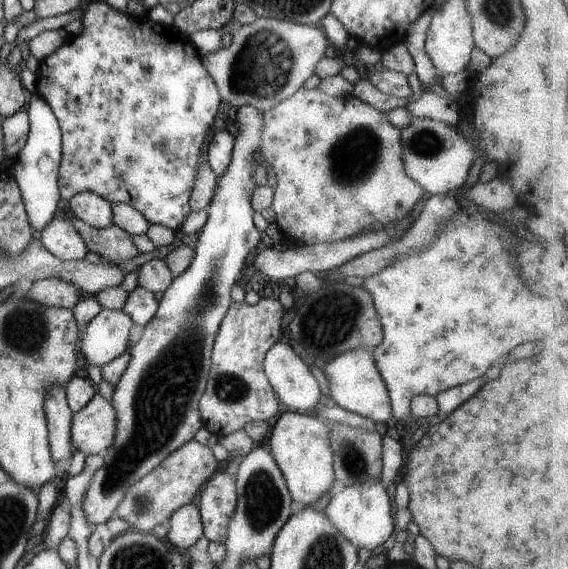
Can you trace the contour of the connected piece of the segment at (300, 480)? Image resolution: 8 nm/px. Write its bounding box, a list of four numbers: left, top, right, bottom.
[269,410,335,505]

